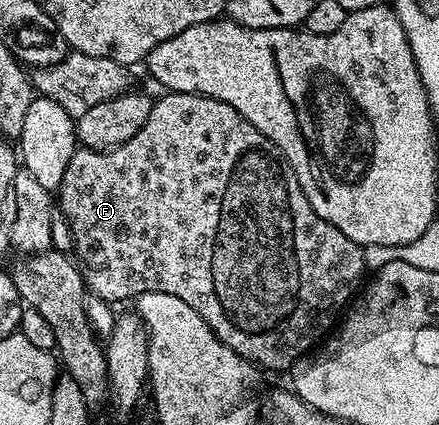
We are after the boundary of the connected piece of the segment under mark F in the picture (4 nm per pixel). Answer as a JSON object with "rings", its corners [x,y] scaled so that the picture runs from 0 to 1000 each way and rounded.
{"rings":[[[380,214],[369,224],[378,226],[351,235],[346,268],[337,268],[337,287],[328,287],[328,296],[319,296],[319,306],[310,306],[310,315],[292,325],[292,334],[244,358],[173,346],[153,398],[146,400],[144,426],[128,449],[128,489],[162,536],[169,562],[164,593],[178,628],[187,635],[187,656],[196,664],[203,694],[237,708],[264,711],[303,708],[330,687],[401,692],[401,701],[428,711],[428,720],[437,720],[437,729],[456,739],[456,748],[487,779],[492,795],[510,805],[510,814],[519,814],[590,868],[617,866],[624,875],[649,878],[667,866],[683,840],[713,821],[706,816],[715,807],[722,812],[763,769],[774,736],[818,685],[827,666],[825,640],[836,638],[827,576],[802,569],[802,560],[774,551],[765,532],[738,522],[738,513],[729,513],[720,494],[711,494],[702,466],[692,466],[679,424],[663,421],[661,442],[642,426],[642,414],[633,407],[647,395],[642,360],[608,320],[583,306],[583,296],[574,296],[574,287],[565,287],[544,264],[528,259],[519,240],[449,226],[444,216]]]}

